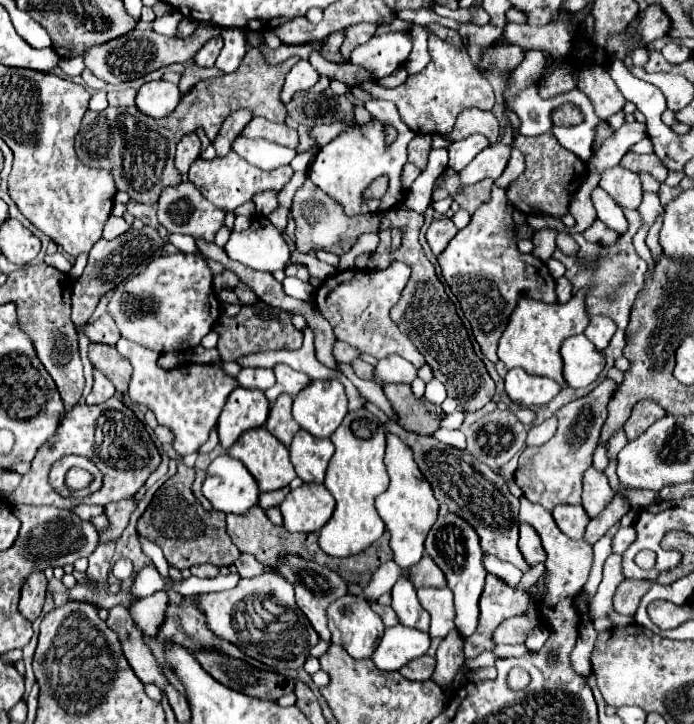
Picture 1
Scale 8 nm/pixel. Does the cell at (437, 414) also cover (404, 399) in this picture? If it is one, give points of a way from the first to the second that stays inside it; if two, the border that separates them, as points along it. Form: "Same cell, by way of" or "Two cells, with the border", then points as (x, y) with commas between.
Same cell, by way of (431, 418)

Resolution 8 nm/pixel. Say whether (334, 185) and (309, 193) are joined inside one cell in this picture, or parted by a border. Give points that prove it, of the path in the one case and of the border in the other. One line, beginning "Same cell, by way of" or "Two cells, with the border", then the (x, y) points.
Two cells, with the border (308, 178), (320, 190), (323, 190), (328, 196), (339, 202), (348, 216), (352, 217), (365, 213), (378, 215)

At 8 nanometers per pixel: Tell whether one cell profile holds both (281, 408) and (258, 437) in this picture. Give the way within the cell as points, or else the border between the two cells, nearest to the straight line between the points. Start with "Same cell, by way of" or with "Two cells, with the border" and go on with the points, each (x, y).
Two cells, with the border (265, 426), (268, 432), (276, 436), (284, 446), (289, 447)

